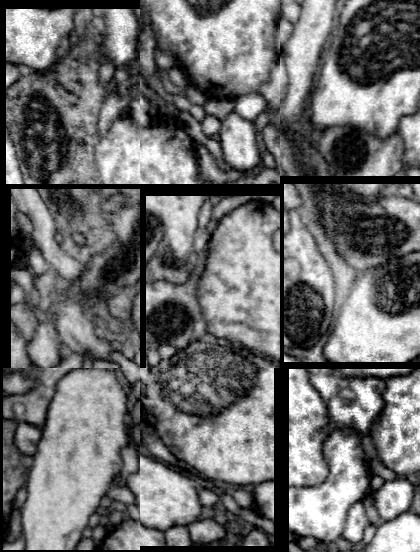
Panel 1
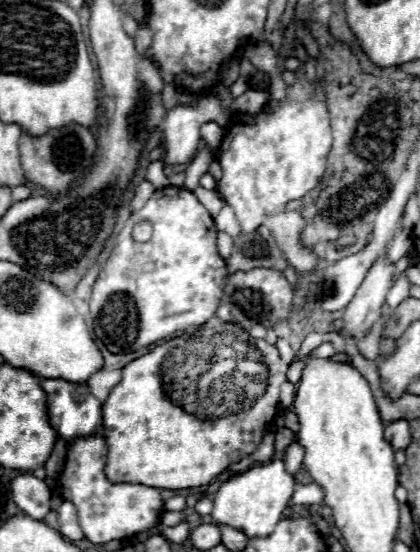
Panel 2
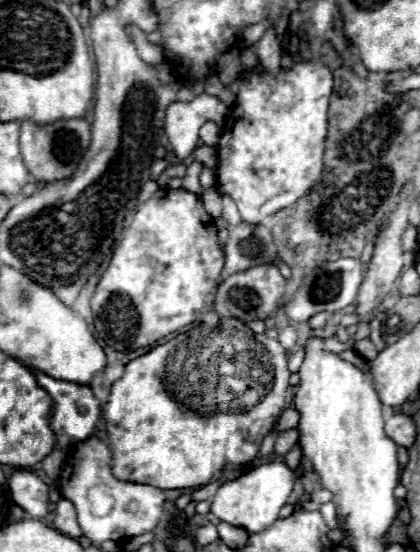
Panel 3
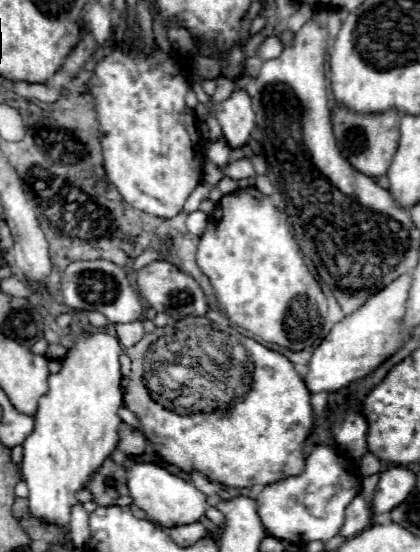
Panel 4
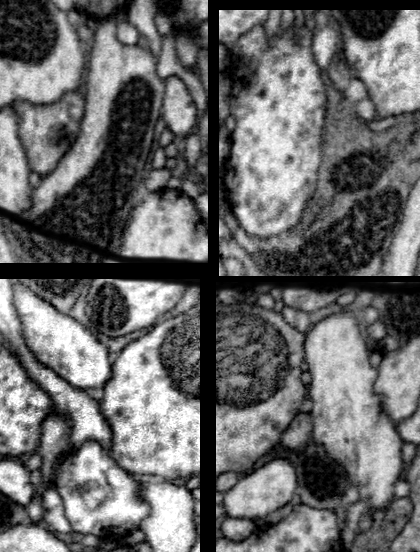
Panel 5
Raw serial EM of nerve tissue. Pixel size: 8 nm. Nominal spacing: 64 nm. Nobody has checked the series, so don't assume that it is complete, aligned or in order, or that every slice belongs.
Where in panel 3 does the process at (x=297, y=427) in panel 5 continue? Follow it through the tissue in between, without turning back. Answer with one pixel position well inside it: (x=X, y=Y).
(x=289, y=438)

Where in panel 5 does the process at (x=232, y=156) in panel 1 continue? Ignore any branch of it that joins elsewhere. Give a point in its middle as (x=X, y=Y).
(x=179, y=109)

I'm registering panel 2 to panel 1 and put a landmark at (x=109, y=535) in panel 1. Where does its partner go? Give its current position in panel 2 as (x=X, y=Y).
(x=313, y=537)

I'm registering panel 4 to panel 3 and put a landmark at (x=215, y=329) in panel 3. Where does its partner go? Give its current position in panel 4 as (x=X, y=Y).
(x=204, y=329)

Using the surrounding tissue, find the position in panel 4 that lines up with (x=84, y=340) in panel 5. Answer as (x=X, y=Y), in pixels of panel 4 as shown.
(x=326, y=349)

